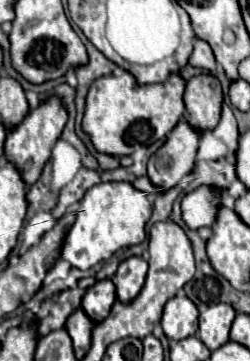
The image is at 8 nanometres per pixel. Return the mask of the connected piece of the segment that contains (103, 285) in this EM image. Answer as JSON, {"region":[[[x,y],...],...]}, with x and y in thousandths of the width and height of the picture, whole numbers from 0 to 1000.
{"region":[[[392,776],[376,792],[360,792],[328,825],[328,853],[360,875],[368,892],[408,892],[464,831],[464,798],[448,776]]]}

